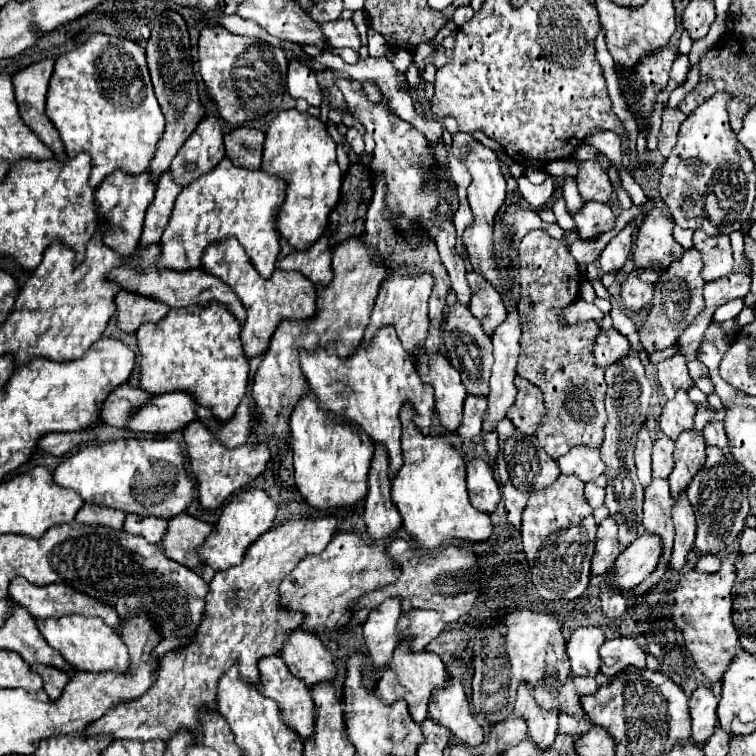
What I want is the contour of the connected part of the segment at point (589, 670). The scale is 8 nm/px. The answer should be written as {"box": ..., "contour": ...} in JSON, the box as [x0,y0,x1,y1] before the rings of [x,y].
{"box":[566,628,604,676],"contour":[[[578,628],[566,644],[574,676],[596,676],[600,672],[598,648],[604,644],[600,628]]]}

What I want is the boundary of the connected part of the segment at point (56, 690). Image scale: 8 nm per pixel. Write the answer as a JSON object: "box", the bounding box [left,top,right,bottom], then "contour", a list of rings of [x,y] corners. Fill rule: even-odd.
{"box":[34,664,70,698],"contour":[[[36,664],[34,670],[42,676],[44,680],[44,692],[50,696],[50,698],[60,698],[62,696],[62,690],[64,686],[68,684],[70,676],[58,668],[52,668],[52,666],[44,666],[44,664]]]}

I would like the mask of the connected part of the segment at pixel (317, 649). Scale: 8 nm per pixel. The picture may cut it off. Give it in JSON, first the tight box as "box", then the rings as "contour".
{"box":[280,628,336,688],"contour":[[[300,628],[290,634],[280,656],[286,662],[288,670],[296,678],[304,680],[308,688],[312,688],[318,682],[332,682],[336,678],[332,654],[324,648],[318,636]]]}

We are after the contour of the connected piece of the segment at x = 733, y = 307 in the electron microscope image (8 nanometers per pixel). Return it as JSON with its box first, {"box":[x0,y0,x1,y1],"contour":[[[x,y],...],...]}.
{"box":[714,298,744,323],"contour":[[[741,298],[732,300],[718,308],[714,313],[714,321],[721,323],[726,320],[734,319],[744,307],[744,301]]]}

